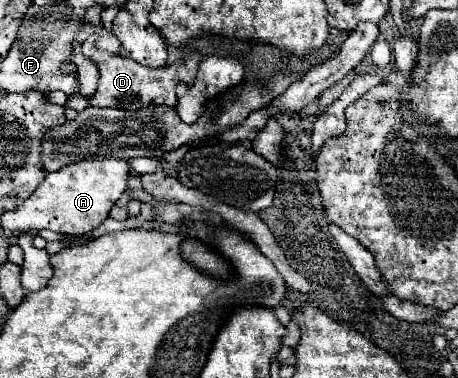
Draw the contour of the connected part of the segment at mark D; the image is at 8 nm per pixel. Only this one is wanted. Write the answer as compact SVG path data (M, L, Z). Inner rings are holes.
M92 33L82 44L81 52L91 58L93 62L97 62L99 66L99 86L95 96L91 98L93 106L109 106L109 108L127 108L127 110L137 110L141 106L149 106L149 104L169 104L175 106L177 104L177 92L175 86L179 82L191 84L195 80L197 74L197 66L201 60L201 52L199 50L187 50L183 54L183 60L179 60L177 64L167 64L161 70L151 70L145 66L135 64L135 60L119 56L119 54L107 54L97 50L94 44L99 39L98 33Z

